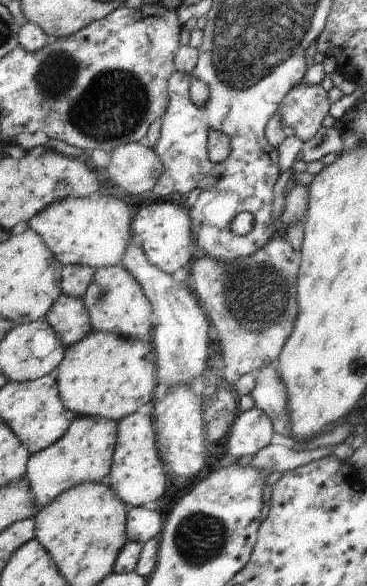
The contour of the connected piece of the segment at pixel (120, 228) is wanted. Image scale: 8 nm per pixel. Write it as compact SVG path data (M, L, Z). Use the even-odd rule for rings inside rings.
M71 197L47 207L35 215L28 226L50 247L55 258L65 267L90 266L111 268L122 266L123 257L129 248L133 217L129 207L115 197Z

